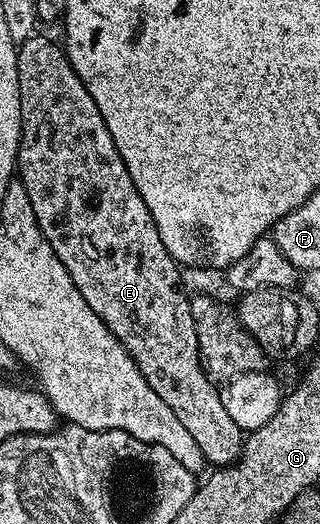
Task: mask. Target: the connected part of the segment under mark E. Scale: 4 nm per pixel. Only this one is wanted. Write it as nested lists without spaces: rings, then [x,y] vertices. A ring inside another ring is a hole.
[[[42,33],[34,34],[31,39],[26,39],[18,47],[18,80],[20,81],[22,136],[18,146],[16,175],[28,193],[28,201],[32,201],[32,213],[36,213],[36,221],[40,225],[48,245],[52,245],[52,249],[56,253],[56,257],[60,257],[64,269],[68,269],[76,289],[80,289],[80,297],[84,297],[84,301],[88,301],[92,313],[96,313],[96,317],[100,317],[100,321],[104,321],[104,325],[108,325],[110,332],[124,345],[124,349],[130,354],[132,361],[140,369],[144,381],[148,381],[148,385],[156,393],[156,397],[160,397],[160,401],[164,401],[164,405],[168,405],[168,409],[172,409],[172,413],[176,413],[176,417],[183,423],[184,429],[188,429],[188,433],[192,433],[192,439],[196,441],[203,460],[207,464],[214,463],[210,465],[215,468],[228,467],[231,463],[237,463],[242,456],[244,432],[240,429],[240,425],[236,425],[236,421],[232,421],[232,417],[228,417],[228,409],[224,409],[222,392],[216,386],[215,380],[210,378],[202,362],[202,357],[198,354],[194,314],[190,308],[191,300],[186,299],[185,293],[182,292],[182,283],[178,280],[179,264],[174,262],[168,249],[164,249],[164,241],[160,241],[160,233],[152,221],[152,213],[148,213],[148,205],[144,205],[144,197],[140,197],[140,193],[136,193],[136,185],[132,185],[132,177],[128,177],[128,169],[112,141],[112,133],[108,133],[108,125],[104,125],[104,117],[100,117],[100,109],[96,109],[96,101],[92,101],[88,89],[84,89],[80,77],[72,69],[65,50],[59,44],[57,47],[48,36],[42,35]]]

